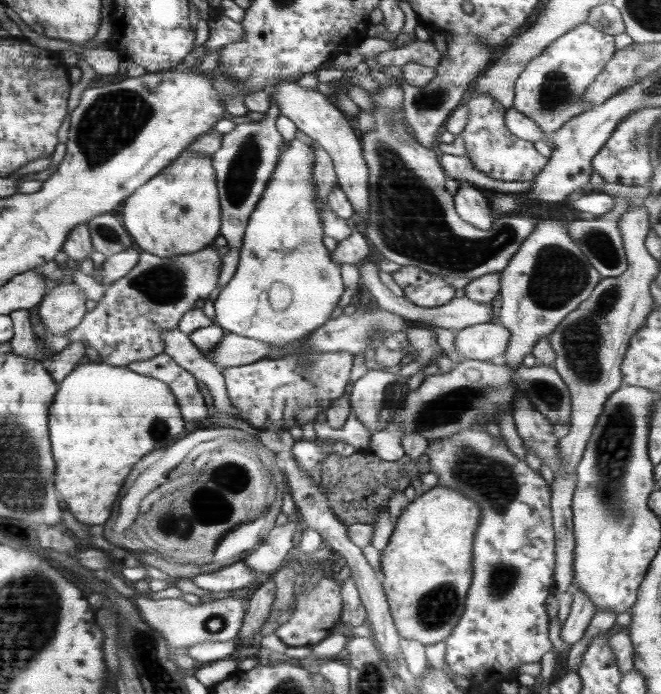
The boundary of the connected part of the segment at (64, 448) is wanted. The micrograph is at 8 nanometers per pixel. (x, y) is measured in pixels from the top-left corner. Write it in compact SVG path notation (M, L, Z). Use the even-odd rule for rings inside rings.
M85 361L77 365L74 372L60 385L60 396L56 396L56 408L52 408L52 444L54 444L54 452L56 452L56 462L60 464L60 472L58 472L58 490L64 494L64 498L70 502L72 512L76 514L76 518L80 518L80 522L88 522L88 524L106 524L110 520L110 516L114 514L114 506L118 500L118 494L122 490L122 480L126 480L126 476L130 474L132 466L136 464L144 454L152 452L152 450L160 450L170 446L178 434L184 430L184 420L182 420L182 410L176 410L175 393L171 391L171 387L156 377L144 376L129 369L127 366L116 366L110 363Z

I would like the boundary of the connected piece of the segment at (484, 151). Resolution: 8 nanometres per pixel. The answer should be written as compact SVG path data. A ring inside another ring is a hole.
M476 93L465 104L468 106L468 123L460 133L466 146L466 156L476 170L494 180L534 180L548 164L548 158L536 151L534 143L521 139L507 128L507 110L488 93Z

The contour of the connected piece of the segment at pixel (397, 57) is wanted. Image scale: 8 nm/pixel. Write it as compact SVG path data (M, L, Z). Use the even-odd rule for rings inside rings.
M417 39L403 47L396 47L392 61L393 66L401 68L412 62L428 68L437 68L441 57L432 39L428 41Z

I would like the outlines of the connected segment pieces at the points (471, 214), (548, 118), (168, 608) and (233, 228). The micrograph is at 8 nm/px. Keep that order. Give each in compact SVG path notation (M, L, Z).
M458 180L458 182L458 190L454 197L456 212L476 228L487 231L497 216L484 197L481 188L466 180Z
M586 22L568 29L539 56L530 60L520 73L516 79L513 107L534 120L542 128L547 141L563 124L587 110L588 102L583 95L614 59L615 49L614 36L604 34Z
M263 579L254 580L250 586L237 589L235 594L222 599L202 600L194 605L182 598L154 600L145 594L140 594L136 602L137 607L143 612L144 620L147 620L152 628L157 628L174 650L192 647L202 642L226 642L238 638L240 627L244 623L244 613L246 613L244 599L249 599L262 581Z
M270 101L270 108L265 112L266 118L261 121L237 124L235 129L222 134L220 148L211 156L214 170L218 176L218 190L220 190L220 204L222 204L222 236L226 238L229 252L224 256L224 272L220 272L220 287L224 288L233 277L238 263L239 252L250 220L250 215L258 205L267 182L272 176L274 166L278 162L280 146L286 144L284 138L276 128L276 117L280 110Z

